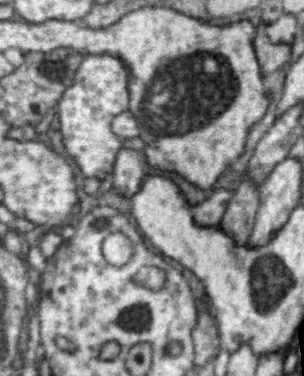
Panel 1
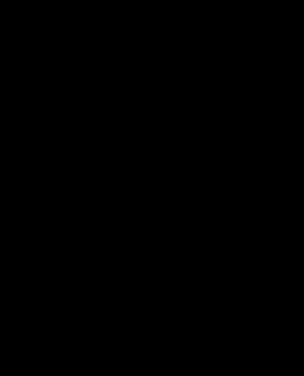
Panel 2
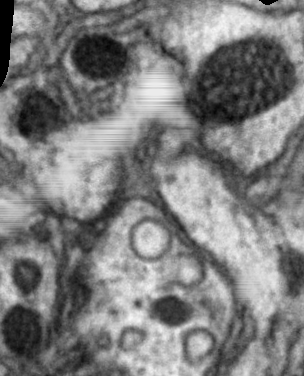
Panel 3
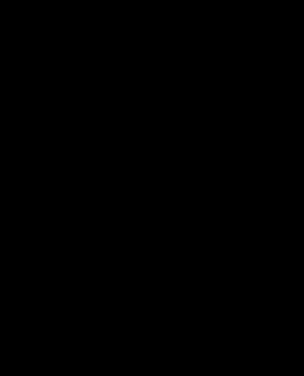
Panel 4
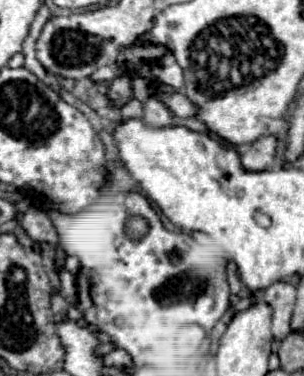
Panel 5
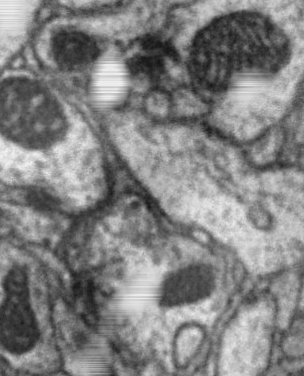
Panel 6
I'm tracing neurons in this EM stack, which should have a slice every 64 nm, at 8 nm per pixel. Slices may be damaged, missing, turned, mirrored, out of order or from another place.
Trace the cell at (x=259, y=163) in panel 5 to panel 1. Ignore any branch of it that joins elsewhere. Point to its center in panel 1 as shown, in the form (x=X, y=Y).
(x=210, y=214)

